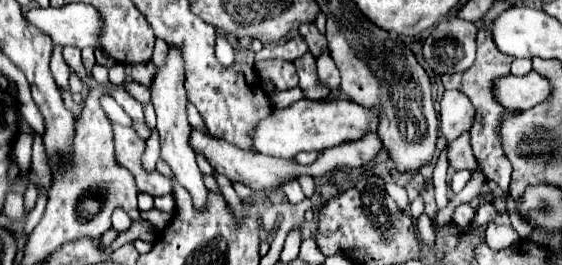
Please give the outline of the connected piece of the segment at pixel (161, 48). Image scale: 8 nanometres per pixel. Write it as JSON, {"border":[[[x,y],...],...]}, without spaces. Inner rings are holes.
{"border":[[[157,40],[157,42],[155,42],[155,50],[153,50],[153,64],[155,64],[155,66],[163,66],[163,64],[165,64],[165,58],[167,58],[167,52],[169,52],[167,44]]]}

